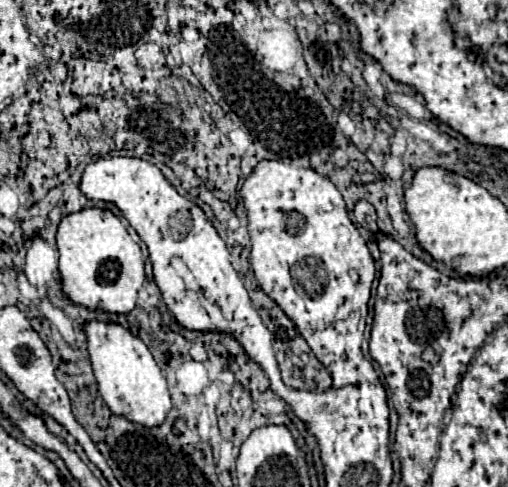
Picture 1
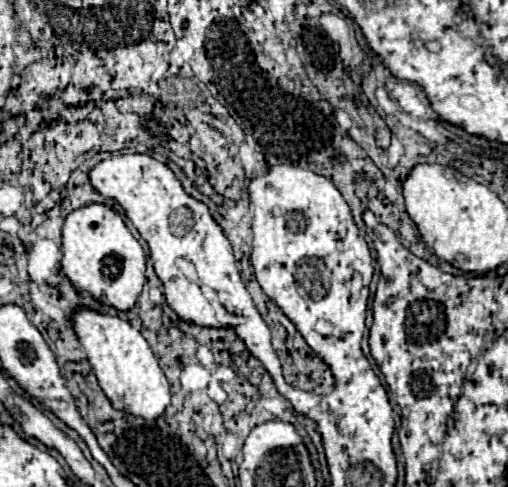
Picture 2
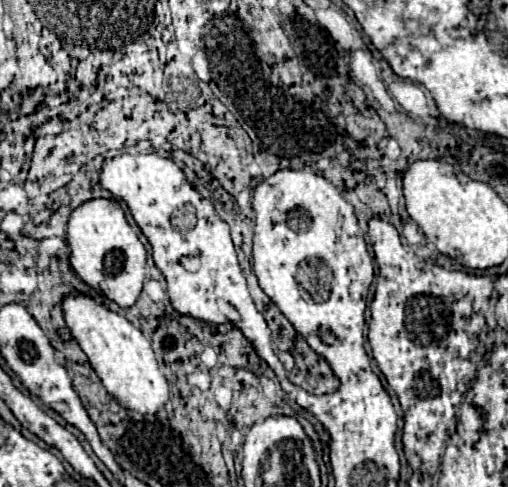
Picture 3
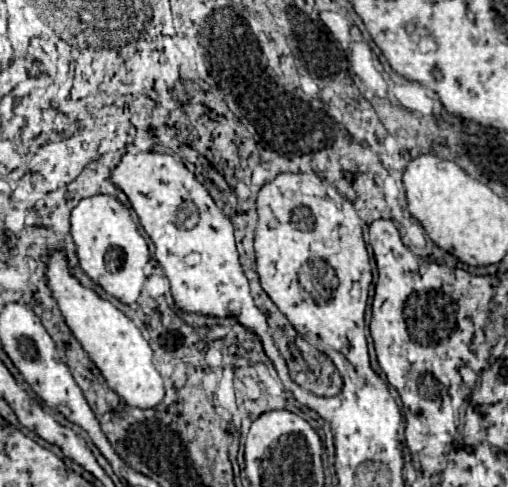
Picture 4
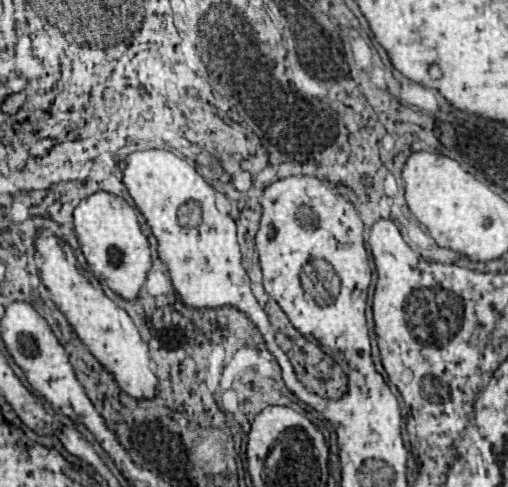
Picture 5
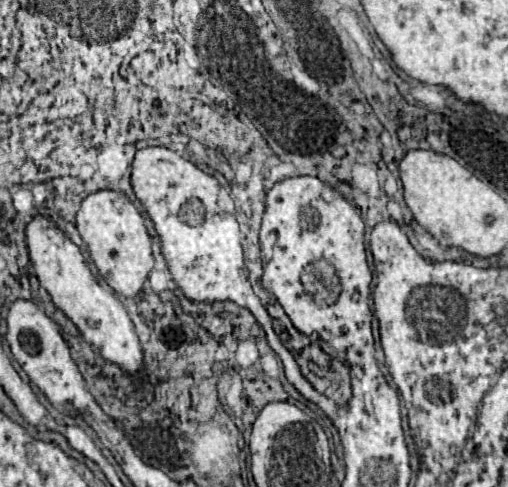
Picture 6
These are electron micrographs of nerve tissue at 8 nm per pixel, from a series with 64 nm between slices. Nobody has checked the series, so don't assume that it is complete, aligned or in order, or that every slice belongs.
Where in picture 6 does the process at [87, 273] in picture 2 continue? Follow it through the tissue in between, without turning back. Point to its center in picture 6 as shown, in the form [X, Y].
[111, 225]

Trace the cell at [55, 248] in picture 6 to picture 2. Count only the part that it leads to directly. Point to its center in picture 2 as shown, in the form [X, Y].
[128, 373]

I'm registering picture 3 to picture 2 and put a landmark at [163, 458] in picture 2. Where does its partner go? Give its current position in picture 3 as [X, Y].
[163, 458]

